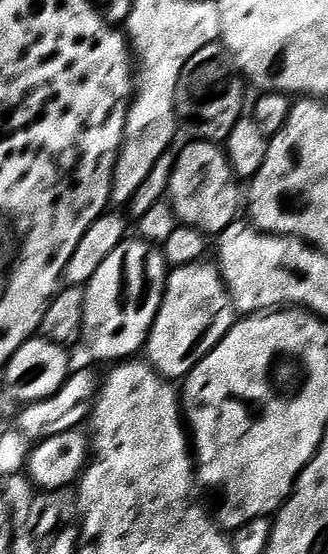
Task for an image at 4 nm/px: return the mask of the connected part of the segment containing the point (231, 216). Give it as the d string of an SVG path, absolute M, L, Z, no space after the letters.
M188 141L188 145L176 155L175 168L170 180L168 190L170 203L176 214L176 219L182 224L198 228L209 236L218 236L234 223L243 208L243 195L241 196L240 181L236 179L231 162L226 156L226 151L216 143Z

